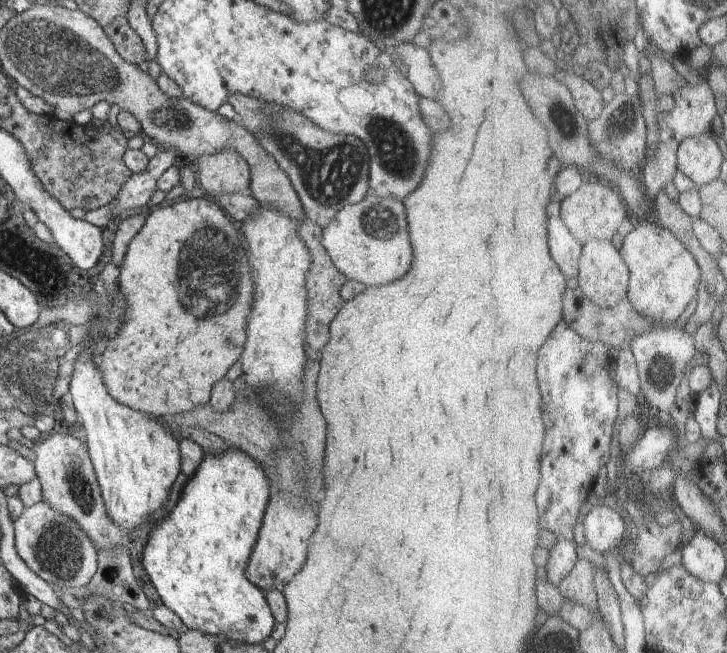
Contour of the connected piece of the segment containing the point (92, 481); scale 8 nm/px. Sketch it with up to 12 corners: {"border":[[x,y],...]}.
{"border":[[84,439],[34,441],[43,500],[100,551],[122,546]]}

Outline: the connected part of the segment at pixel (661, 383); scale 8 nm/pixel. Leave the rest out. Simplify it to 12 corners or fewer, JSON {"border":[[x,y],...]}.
{"border":[[670,326],[632,345],[643,393],[666,414],[699,352],[697,335]]}

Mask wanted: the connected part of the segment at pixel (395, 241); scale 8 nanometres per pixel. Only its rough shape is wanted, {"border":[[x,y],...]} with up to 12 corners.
{"border":[[366,196],[339,210],[322,244],[367,287],[412,266],[402,202]]}

